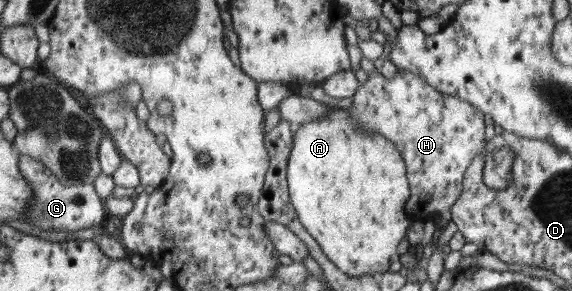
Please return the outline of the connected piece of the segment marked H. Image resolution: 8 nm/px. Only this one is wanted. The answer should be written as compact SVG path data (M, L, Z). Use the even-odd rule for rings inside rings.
M397 69L396 75L390 79L378 71L368 73L366 83L360 84L348 110L352 118L356 118L356 124L360 128L364 126L368 133L382 134L399 147L403 160L407 163L408 183L411 188L407 212L412 214L414 219L433 219L450 212L451 206L462 196L462 178L466 177L467 169L480 154L486 155L485 114L482 114L479 108L474 108L467 99L445 95L424 77L404 69Z

